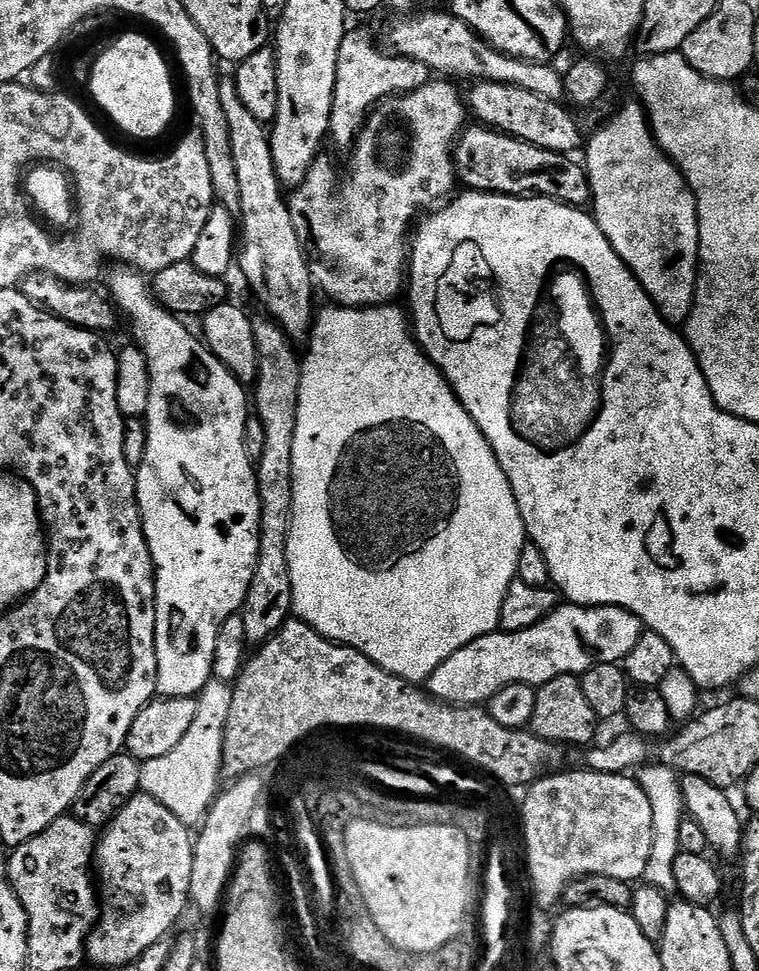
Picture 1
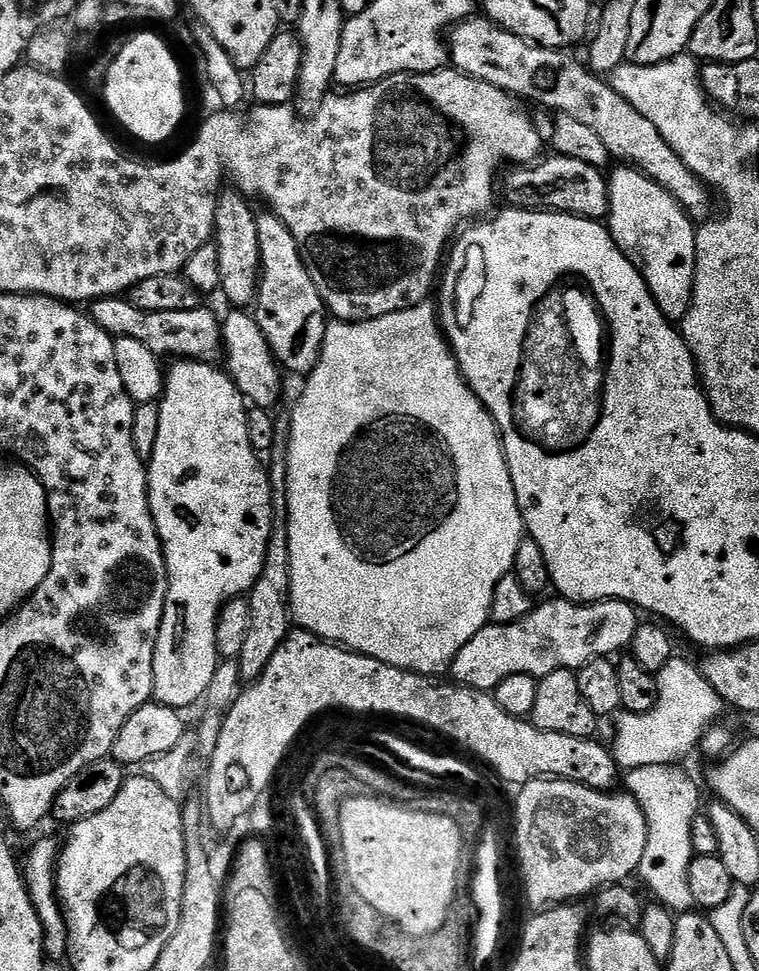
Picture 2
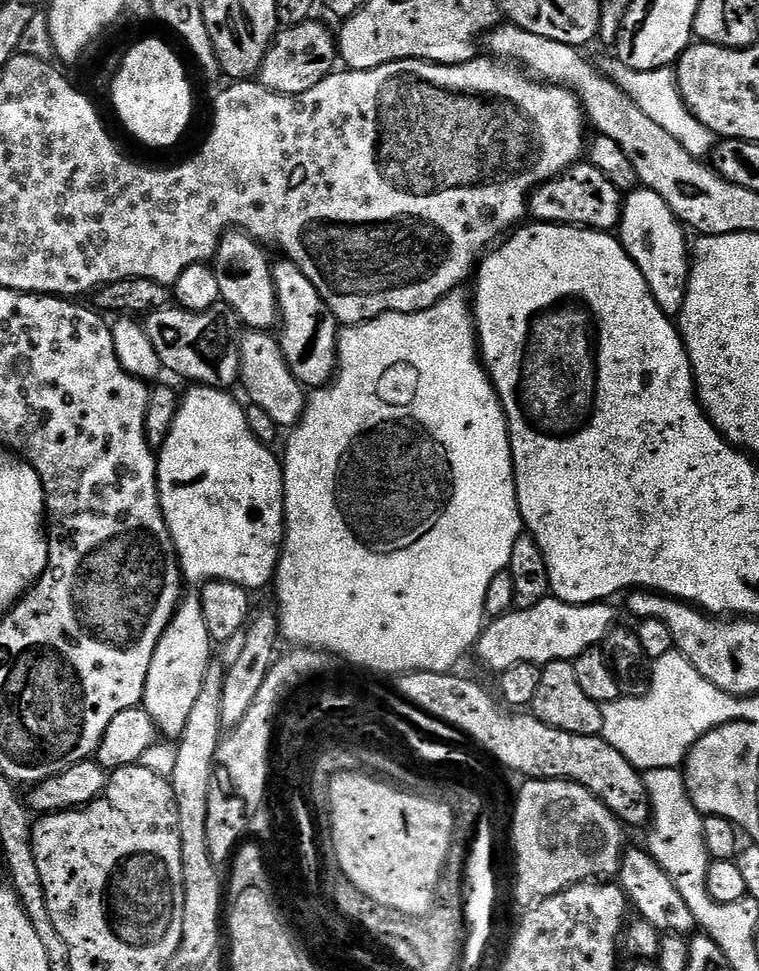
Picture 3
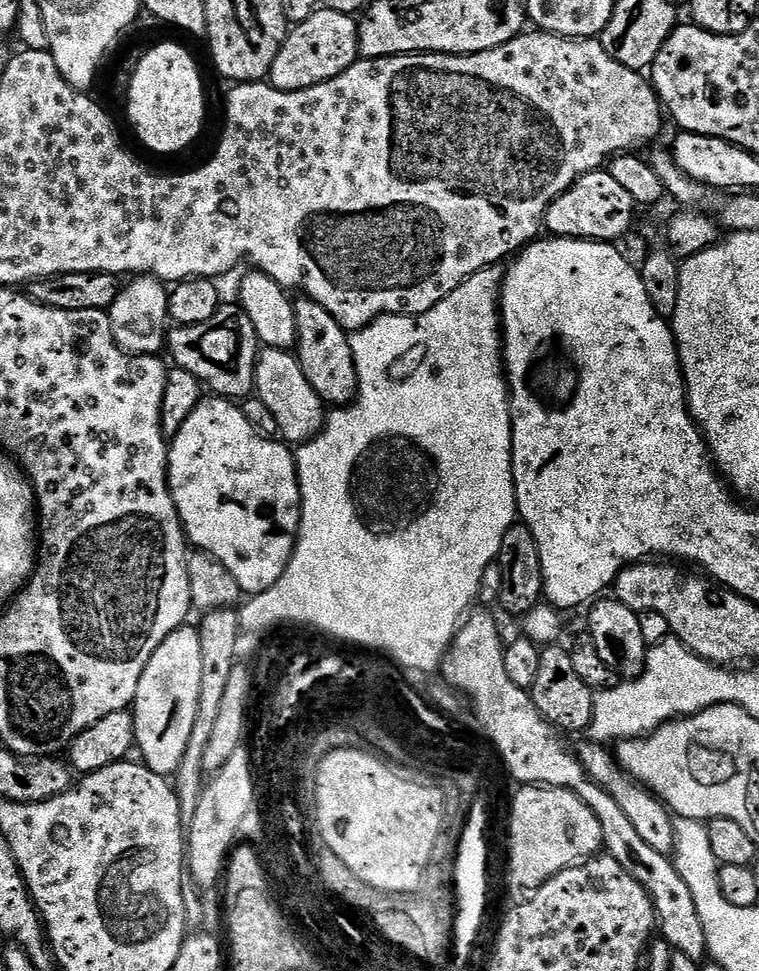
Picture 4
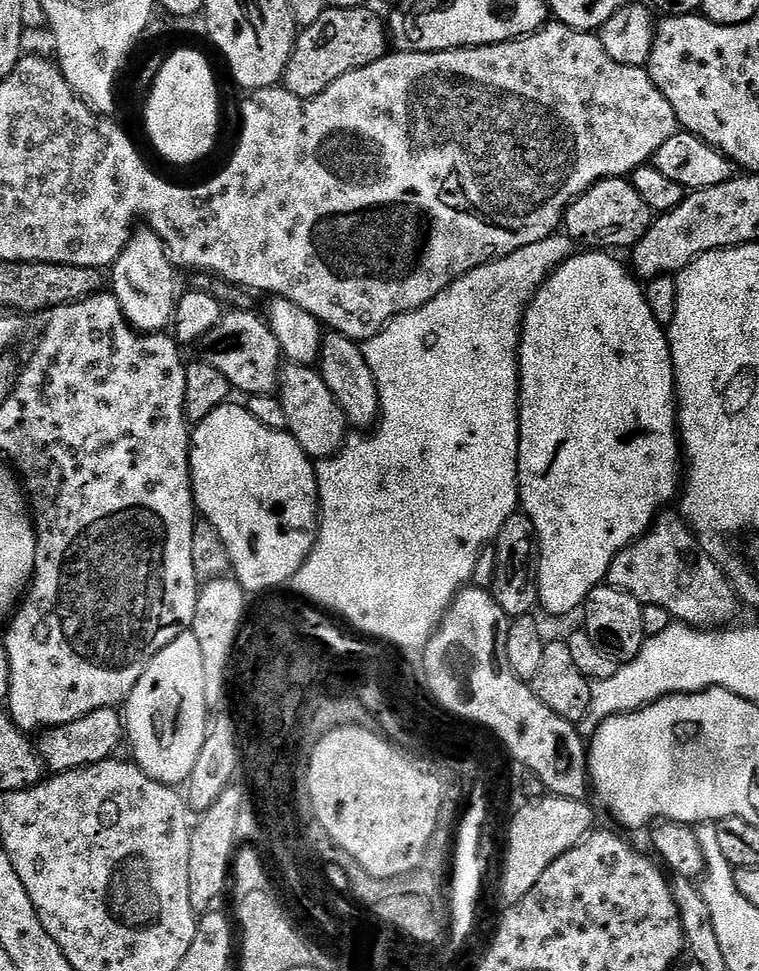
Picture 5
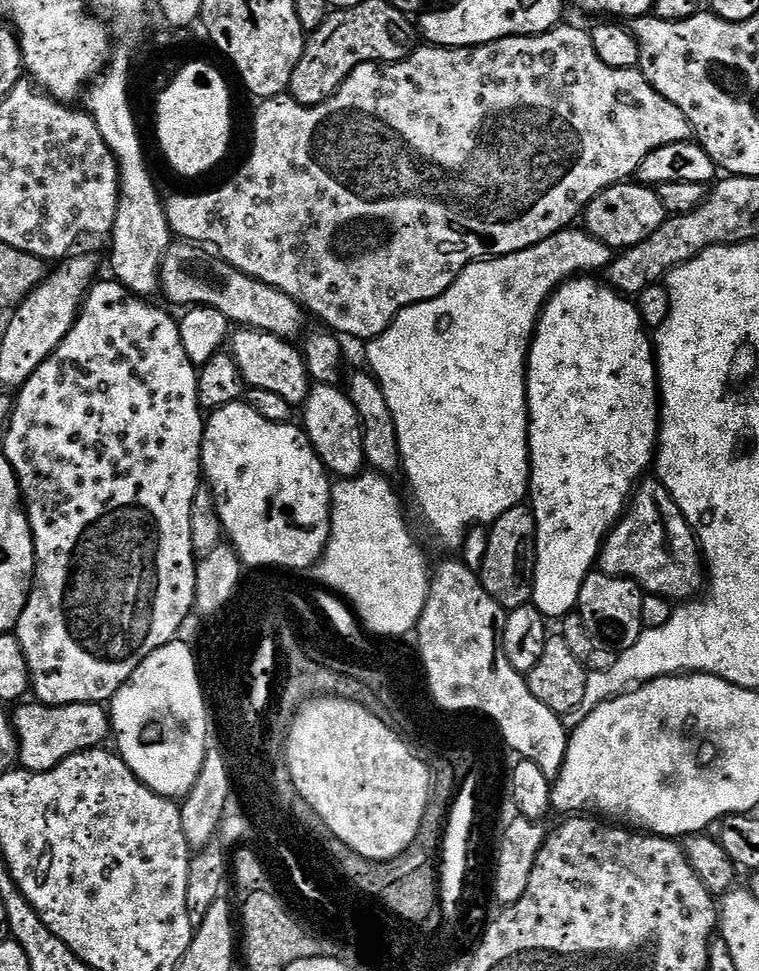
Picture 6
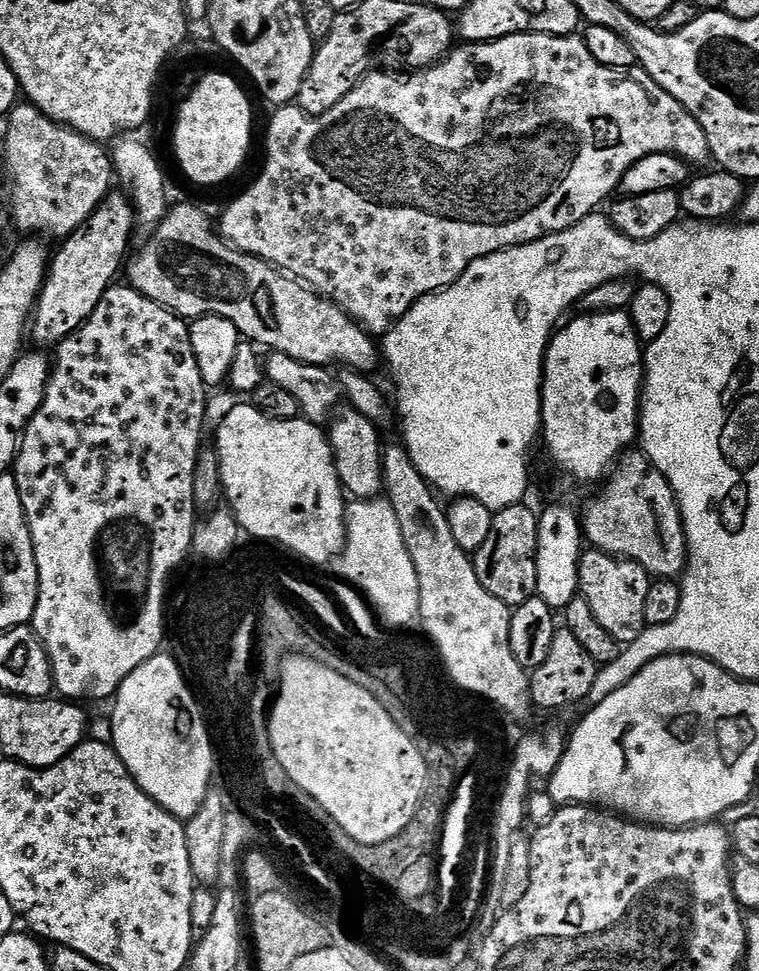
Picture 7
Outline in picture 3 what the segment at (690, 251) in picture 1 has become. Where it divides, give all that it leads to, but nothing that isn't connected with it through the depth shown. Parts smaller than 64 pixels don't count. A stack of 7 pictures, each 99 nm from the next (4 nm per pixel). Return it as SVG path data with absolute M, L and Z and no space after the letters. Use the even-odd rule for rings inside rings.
M637 187L623 197L618 225L619 242L628 251L638 270L642 270L642 278L646 278L646 286L650 286L654 302L658 302L658 306L670 318L679 317L686 302L690 240L688 244L684 235L686 229L670 206L666 206L666 202L662 202L662 198L658 198L658 194L649 188Z

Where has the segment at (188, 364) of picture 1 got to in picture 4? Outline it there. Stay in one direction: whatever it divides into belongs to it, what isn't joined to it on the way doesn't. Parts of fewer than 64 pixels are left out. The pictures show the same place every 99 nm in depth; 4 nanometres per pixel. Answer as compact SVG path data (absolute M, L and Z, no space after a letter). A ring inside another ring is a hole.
M228 398L201 399L194 414L182 422L168 449L168 485L187 543L222 562L238 578L241 593L255 594L274 586L290 562L300 529L300 483L293 449L279 439L261 436L246 422L243 407L232 404ZM185 626L174 630L154 650L146 670L142 674L142 682L138 682L136 702L131 709L134 730L136 731L135 747L140 748L143 763L165 778L171 777L182 762L182 754L186 754L186 746L190 742L190 730L194 730L194 718L198 714L198 690L202 686L202 650L200 634L195 627Z

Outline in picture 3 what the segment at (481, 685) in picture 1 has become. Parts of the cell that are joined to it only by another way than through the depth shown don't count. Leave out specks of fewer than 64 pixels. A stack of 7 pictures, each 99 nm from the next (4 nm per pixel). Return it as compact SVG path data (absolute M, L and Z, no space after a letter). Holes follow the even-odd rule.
M549 598L538 602L538 606L506 612L495 617L480 633L474 645L474 656L493 674L510 670L515 664L543 666L555 660L573 661L586 650L603 645L617 623L616 612L610 605L608 602L565 604L562 600Z

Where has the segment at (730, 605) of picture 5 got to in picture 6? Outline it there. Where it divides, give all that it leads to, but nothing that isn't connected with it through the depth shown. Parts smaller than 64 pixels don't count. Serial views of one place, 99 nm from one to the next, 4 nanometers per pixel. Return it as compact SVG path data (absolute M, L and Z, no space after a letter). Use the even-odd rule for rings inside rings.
M658 478L640 481L624 515L600 547L598 568L607 576L632 580L649 596L661 596L673 602L699 597L706 584L706 565L696 535L682 510L678 510L670 490Z

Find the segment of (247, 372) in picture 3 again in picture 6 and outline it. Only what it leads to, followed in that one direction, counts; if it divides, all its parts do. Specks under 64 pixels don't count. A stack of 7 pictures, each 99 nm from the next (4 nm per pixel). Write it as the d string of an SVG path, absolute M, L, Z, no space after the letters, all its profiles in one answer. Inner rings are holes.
M313 383L302 405L302 427L308 441L314 446L318 458L336 478L351 478L365 471L366 461L362 450L362 422L354 410L347 391L335 384Z

